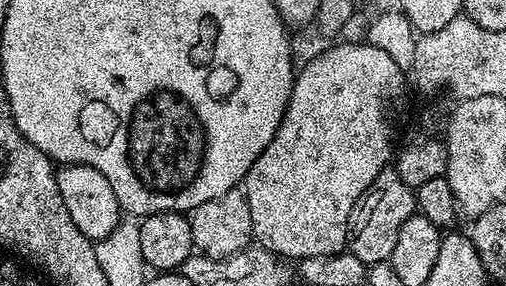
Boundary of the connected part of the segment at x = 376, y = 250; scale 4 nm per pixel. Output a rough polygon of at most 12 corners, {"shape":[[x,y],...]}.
{"shape":[[386,166],[351,210],[347,250],[388,262],[417,197]]}

